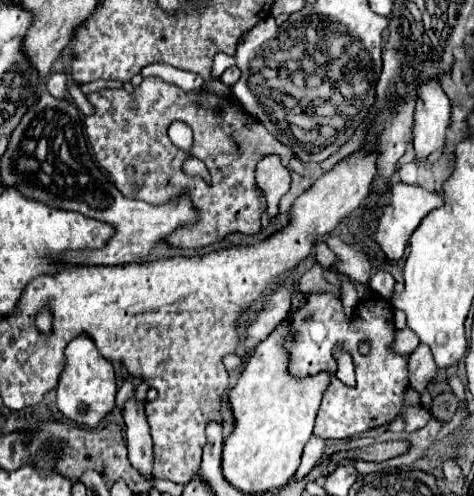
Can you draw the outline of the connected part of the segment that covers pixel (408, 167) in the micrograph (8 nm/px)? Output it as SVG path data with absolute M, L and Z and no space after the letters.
M409 162L409 164L403 164L397 172L399 180L403 184L417 184L417 164L415 162Z

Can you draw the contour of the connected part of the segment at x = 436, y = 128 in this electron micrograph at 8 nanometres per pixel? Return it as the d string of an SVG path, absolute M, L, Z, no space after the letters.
M429 80L419 88L415 108L415 158L417 162L429 160L431 154L441 154L445 148L445 132L451 124L451 104L439 82Z

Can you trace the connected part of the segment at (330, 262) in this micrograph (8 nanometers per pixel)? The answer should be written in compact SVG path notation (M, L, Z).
M321 240L321 244L317 244L315 250L317 250L317 262L321 266L335 266L337 264L337 260L335 260L337 256L331 252L331 248L325 244L325 240Z

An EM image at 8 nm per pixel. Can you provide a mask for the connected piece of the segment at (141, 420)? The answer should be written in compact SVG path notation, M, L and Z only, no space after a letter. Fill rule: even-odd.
M131 398L125 404L123 416L125 416L125 434L127 434L127 450L129 450L129 462L135 470L141 472L143 478L151 480L153 478L153 446L151 446L151 434L149 434L149 424L145 420L143 412L145 402L137 402Z

